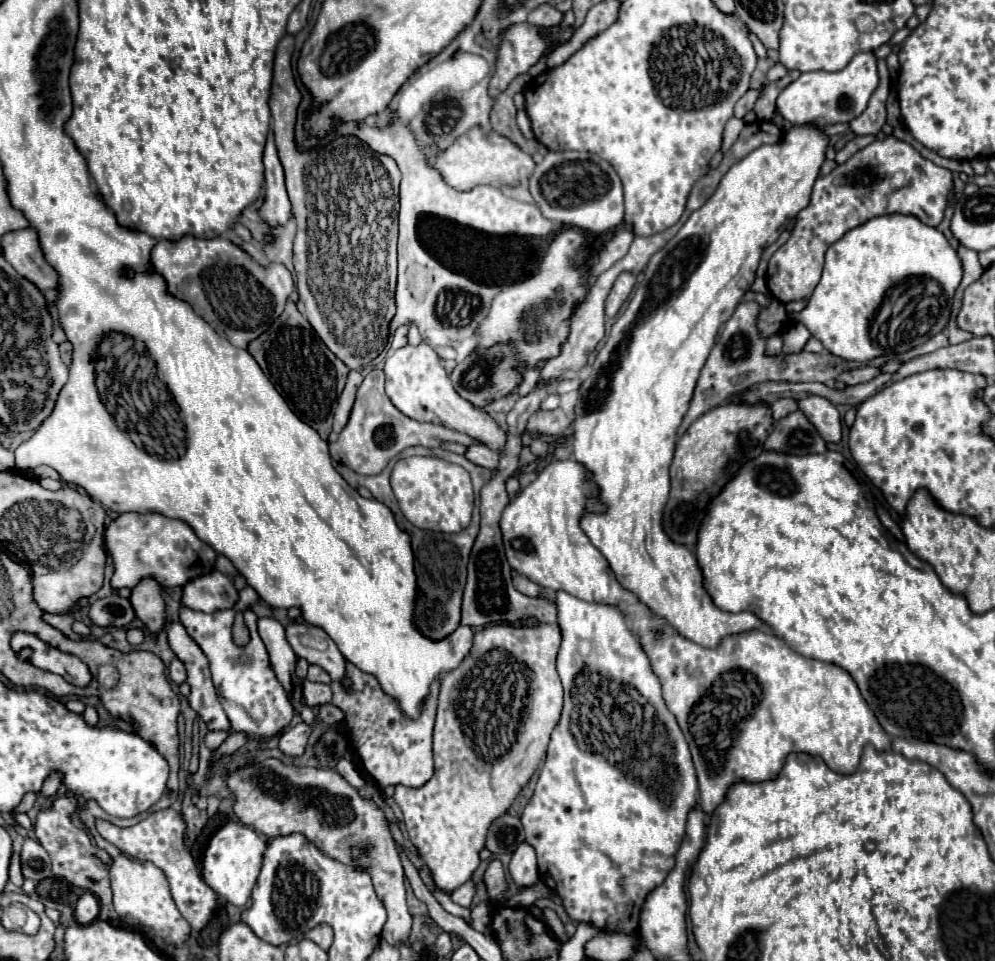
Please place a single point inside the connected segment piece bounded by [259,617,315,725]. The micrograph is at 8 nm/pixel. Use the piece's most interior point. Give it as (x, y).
(283, 659)

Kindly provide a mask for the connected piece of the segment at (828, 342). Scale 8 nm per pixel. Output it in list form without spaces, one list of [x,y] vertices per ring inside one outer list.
[[[913,215],[875,217],[857,229],[851,229],[827,249],[821,281],[805,309],[795,313],[795,317],[833,355],[865,363],[879,355],[905,353],[943,331],[949,321],[953,293],[959,287],[961,277],[963,265],[957,251],[935,227],[923,225]]]

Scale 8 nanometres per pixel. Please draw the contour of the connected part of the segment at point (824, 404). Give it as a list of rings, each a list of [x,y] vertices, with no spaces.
[[[809,395],[805,399],[799,399],[797,405],[827,443],[841,441],[841,417],[829,399],[819,395]]]

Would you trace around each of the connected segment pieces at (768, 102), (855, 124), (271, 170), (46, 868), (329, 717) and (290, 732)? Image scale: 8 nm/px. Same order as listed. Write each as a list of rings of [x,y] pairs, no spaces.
[[[789,71],[783,79],[779,79],[779,81],[767,85],[767,87],[763,89],[761,97],[757,99],[757,103],[755,103],[755,107],[753,107],[753,111],[757,113],[757,117],[759,117],[761,121],[769,121],[769,119],[773,117],[777,95],[779,95],[789,83],[793,83],[797,77],[799,77],[799,71]]]
[[[883,59],[877,61],[877,69],[879,69],[879,85],[875,89],[875,93],[869,99],[869,107],[863,111],[861,117],[857,117],[855,121],[849,123],[849,129],[855,135],[877,135],[881,131],[881,127],[885,125],[885,101],[890,91],[890,77],[887,71],[887,65]]]
[[[273,133],[267,135],[267,145],[265,145],[265,203],[261,207],[261,217],[269,225],[283,225],[291,217],[291,203],[285,191],[285,177],[283,177],[283,165],[277,157],[277,147],[273,141]]]
[[[25,839],[21,849],[21,871],[25,879],[35,883],[51,877],[51,859],[39,841]]]
[[[325,703],[325,705],[321,705],[321,709],[319,709],[319,719],[325,721],[325,723],[329,723],[329,725],[335,725],[335,723],[343,721],[343,717],[345,717],[343,711],[341,711],[339,707],[331,705],[331,703]]]
[[[297,723],[295,727],[285,729],[279,735],[279,749],[287,755],[303,755],[309,733],[311,733],[311,727],[307,723]]]

